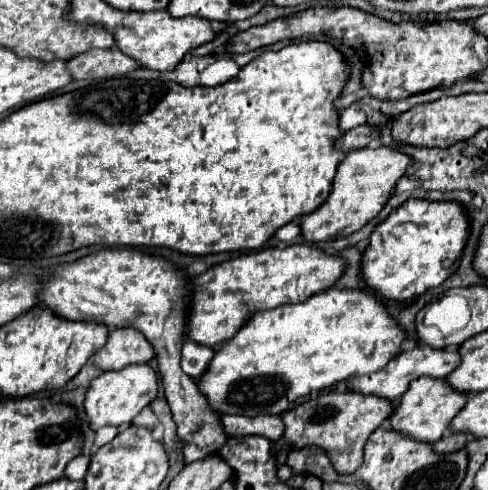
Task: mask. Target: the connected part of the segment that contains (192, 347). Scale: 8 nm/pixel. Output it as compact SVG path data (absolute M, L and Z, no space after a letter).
M184 341L182 347L182 371L198 381L198 377L204 373L204 369L210 365L210 359L214 357L214 351L204 345L196 345L194 341Z

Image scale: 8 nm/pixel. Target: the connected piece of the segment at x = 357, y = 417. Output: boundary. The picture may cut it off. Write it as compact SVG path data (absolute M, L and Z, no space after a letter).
M334 391L320 395L318 399L310 399L282 413L286 431L282 439L274 443L274 453L278 453L286 445L294 449L304 445L318 445L328 451L328 457L338 473L354 473L362 465L362 449L366 439L386 421L386 415L390 415L390 411L394 411L392 401L378 399L376 395L354 395L354 391Z

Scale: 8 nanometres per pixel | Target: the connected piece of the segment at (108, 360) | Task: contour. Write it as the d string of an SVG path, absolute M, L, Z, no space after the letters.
M132 327L116 329L108 335L106 345L92 357L92 361L104 371L124 369L130 363L148 363L154 359L154 347L142 333Z

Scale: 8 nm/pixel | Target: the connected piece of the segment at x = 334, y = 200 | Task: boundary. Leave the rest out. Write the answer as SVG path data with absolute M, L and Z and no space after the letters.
M362 147L350 151L346 159L338 165L338 173L334 177L328 199L314 213L302 217L300 227L306 241L312 243L332 241L362 229L370 219L374 219L384 209L390 195L394 193L396 181L406 175L406 169L410 165L412 165L410 155L392 147L376 147L376 149Z

